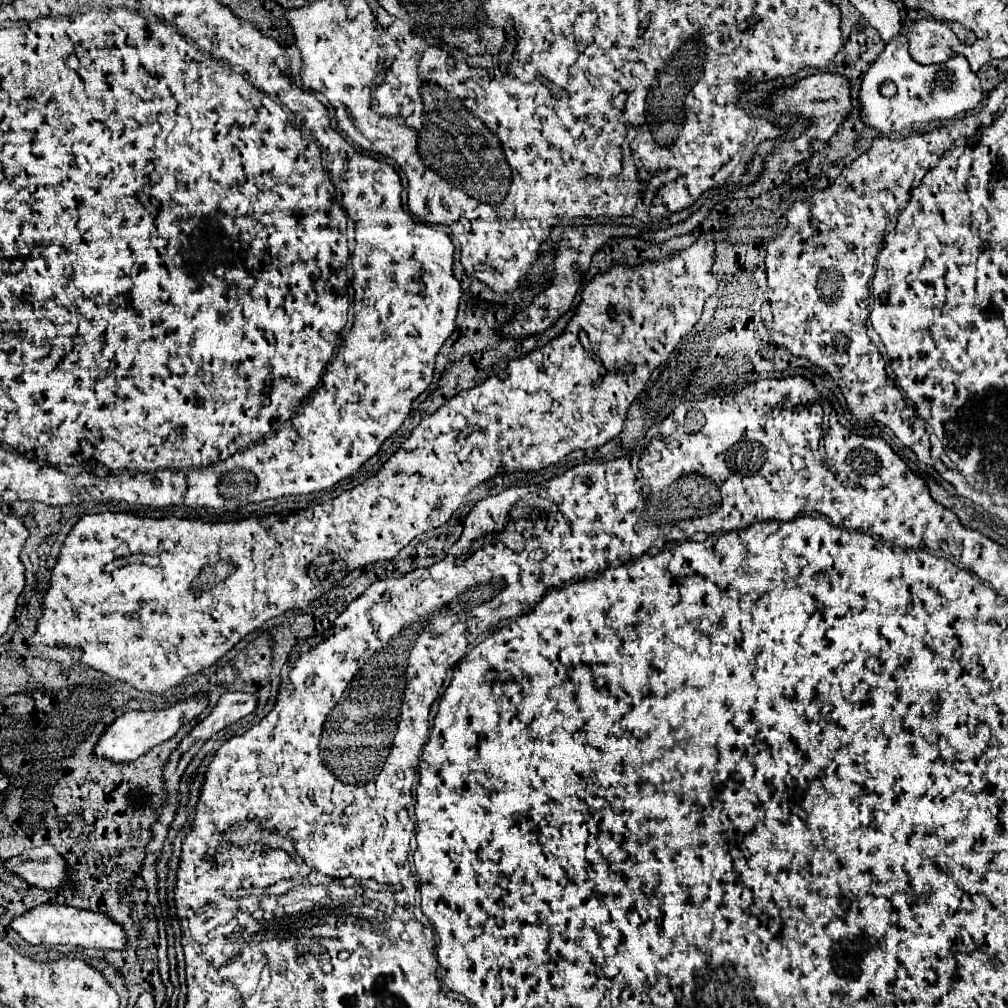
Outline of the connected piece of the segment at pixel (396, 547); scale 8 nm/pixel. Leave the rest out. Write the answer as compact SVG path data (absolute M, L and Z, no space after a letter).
M712 235L700 237L692 247L686 251L680 251L676 255L670 255L668 259L646 263L642 267L628 269L628 267L612 267L608 273L596 275L582 291L582 303L576 309L576 315L572 317L572 323L564 329L564 333L556 339L552 339L548 345L528 353L526 357L514 359L508 365L508 377L494 383L484 383L474 389L460 391L450 401L446 401L436 413L424 417L420 425L412 431L408 441L402 443L402 447L384 463L384 467L370 479L366 479L362 485L354 487L352 491L340 493L336 499L312 505L308 509L300 509L294 513L282 513L282 515L268 515L268 517L246 517L236 521L200 521L200 519L178 519L173 515L166 519L146 519L136 517L129 512L104 512L86 514L68 533L64 539L64 545L60 549L56 567L52 569L50 577L50 591L44 597L44 609L42 617L38 619L38 629L30 637L30 653L34 657L50 659L60 663L60 667L66 671L72 667L72 663L84 663L88 667L94 667L96 671L108 673L114 679L128 681L138 691L150 691L150 693L164 693L170 691L182 677L194 675L202 671L208 665L214 665L226 651L230 651L242 637L258 629L264 621L278 617L294 607L306 607L310 601L332 589L332 583L346 577L352 569L364 567L368 563L374 563L378 559L392 559L398 555L402 547L406 547L414 537L420 533L444 525L454 511L460 507L462 499L482 481L498 475L500 471L540 471L548 465L558 463L562 457L576 449L592 449L608 443L622 431L622 423L626 419L626 413L638 393L644 389L646 381L650 379L652 371L664 363L670 353L676 349L678 341L696 325L696 321L702 315L706 299L716 291L716 279L712 275L712 263L714 263L714 243Z

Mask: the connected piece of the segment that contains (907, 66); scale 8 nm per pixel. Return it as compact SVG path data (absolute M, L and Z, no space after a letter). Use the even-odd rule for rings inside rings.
M896 35L886 49L880 53L880 57L872 63L868 73L864 75L862 89L860 89L860 103L862 103L862 119L870 127L882 131L882 133L898 133L898 131L910 131L920 129L932 121L952 119L960 113L972 111L980 105L982 87L976 73L972 73L966 57L956 55L954 59L948 59L948 77L950 85L948 89L936 83L938 73L942 71L942 65L920 65L916 63L908 53L908 41L904 35ZM894 81L898 87L898 95L892 99L886 99L880 95L880 83Z

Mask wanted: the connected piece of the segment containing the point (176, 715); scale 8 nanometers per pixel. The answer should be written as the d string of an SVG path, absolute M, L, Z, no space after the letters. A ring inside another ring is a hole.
M194 695L188 697L184 701L178 701L174 707L168 709L158 709L158 711L128 711L124 715L120 715L100 737L98 745L96 745L96 755L100 757L108 757L114 763L122 763L122 761L130 761L136 759L140 755L144 755L146 751L150 751L152 747L160 745L162 741L170 739L176 735L176 731L192 721L194 717L198 717L208 705L208 697L206 695Z

